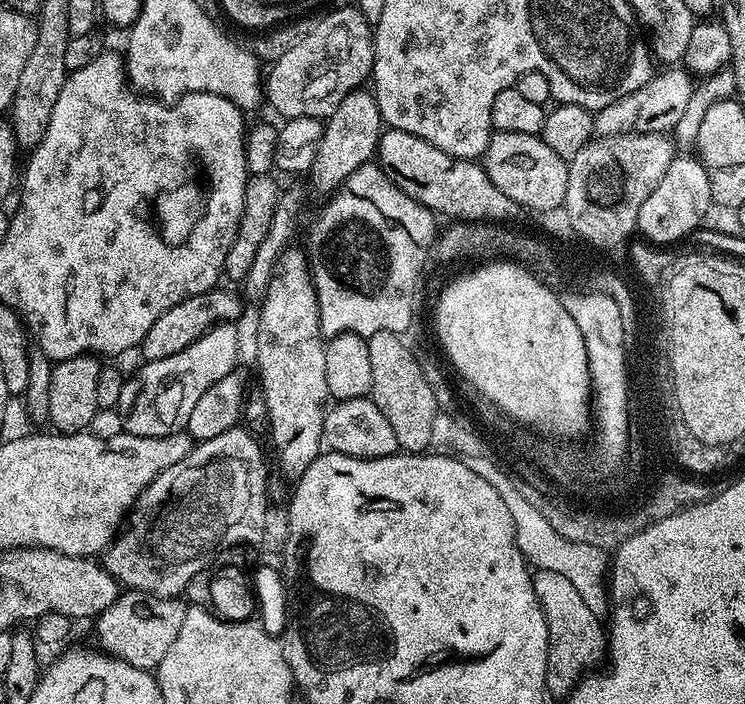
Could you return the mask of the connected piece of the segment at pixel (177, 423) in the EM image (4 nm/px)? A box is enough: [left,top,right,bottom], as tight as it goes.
[118,322,240,436]

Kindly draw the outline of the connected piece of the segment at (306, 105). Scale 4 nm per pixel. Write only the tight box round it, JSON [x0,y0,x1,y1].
[266,6,376,118]

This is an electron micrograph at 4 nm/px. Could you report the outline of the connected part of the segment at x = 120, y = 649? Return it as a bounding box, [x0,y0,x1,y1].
[95,590,188,670]

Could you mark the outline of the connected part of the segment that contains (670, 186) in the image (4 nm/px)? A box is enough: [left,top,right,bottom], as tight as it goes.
[636,154,712,246]

